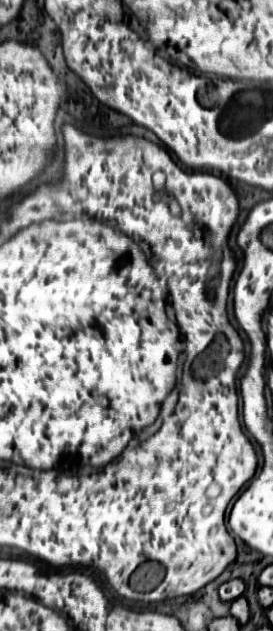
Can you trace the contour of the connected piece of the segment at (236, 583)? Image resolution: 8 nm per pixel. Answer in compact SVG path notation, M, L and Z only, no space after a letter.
M240 578L228 580L228 582L224 582L224 584L220 586L220 598L222 598L224 602L234 602L236 598L240 598L240 596L244 594L244 590L246 590L244 580L240 580Z

